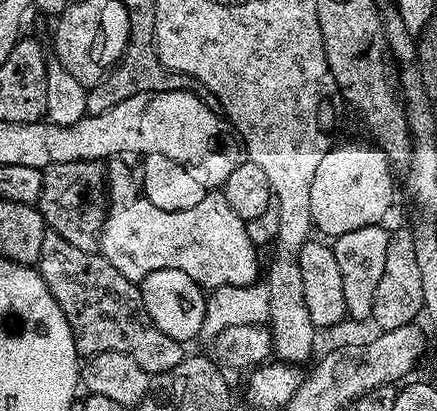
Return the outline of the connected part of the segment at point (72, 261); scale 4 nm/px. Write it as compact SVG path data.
M48 231L42 239L38 268L50 295L54 295L58 307L62 307L66 323L70 323L81 358L93 357L102 351L122 351L122 355L130 355L149 375L170 371L170 367L178 367L178 363L184 361L185 346L154 327L154 319L150 319L142 303L139 284L126 279L103 253L81 251L74 243L66 243L62 235Z

